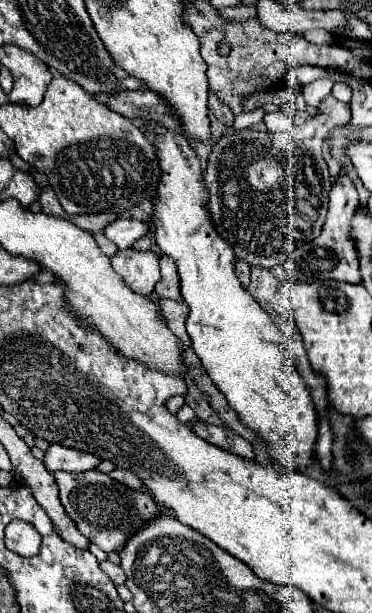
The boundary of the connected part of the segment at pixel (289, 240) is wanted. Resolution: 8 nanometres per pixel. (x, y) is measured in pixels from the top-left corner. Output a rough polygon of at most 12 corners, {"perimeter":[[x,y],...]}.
{"perimeter":[[332,94],[284,134],[242,130],[204,184],[238,260],[272,268],[328,216]]}

